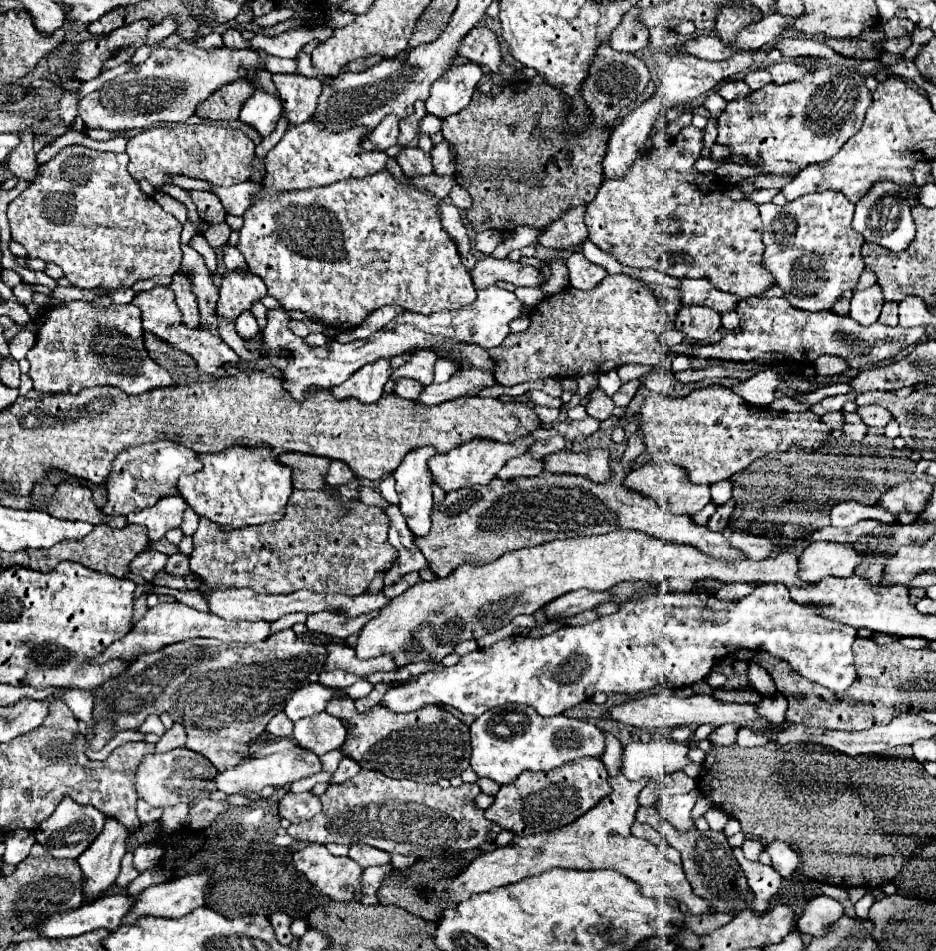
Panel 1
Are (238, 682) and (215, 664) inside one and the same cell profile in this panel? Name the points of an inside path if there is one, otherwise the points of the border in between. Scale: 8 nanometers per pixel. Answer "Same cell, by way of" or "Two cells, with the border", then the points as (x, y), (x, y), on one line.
Same cell, by way of (235, 666)

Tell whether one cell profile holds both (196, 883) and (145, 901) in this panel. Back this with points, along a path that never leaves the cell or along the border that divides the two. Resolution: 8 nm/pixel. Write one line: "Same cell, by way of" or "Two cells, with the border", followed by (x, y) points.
Same cell, by way of (171, 897)

